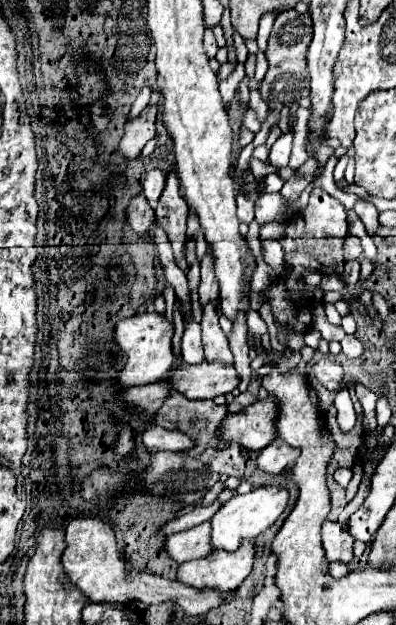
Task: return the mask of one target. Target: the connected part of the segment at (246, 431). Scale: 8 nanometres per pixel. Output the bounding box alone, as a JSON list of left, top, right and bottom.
[222,397,278,451]

